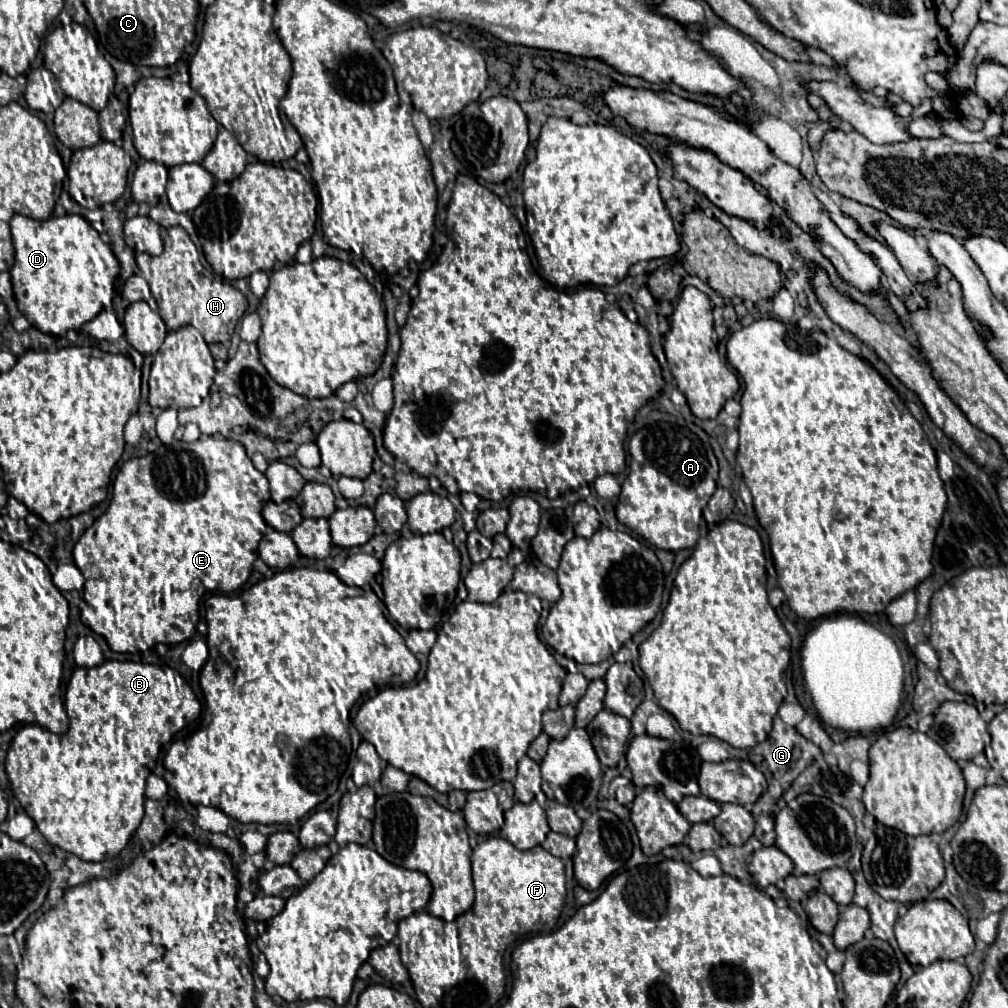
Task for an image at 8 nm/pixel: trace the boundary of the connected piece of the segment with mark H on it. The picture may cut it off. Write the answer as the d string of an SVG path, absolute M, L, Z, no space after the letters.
M171 226L171 230L167 230L161 256L137 253L135 260L141 275L151 286L159 314L169 330L179 330L181 326L191 324L203 334L207 344L227 344L231 340L239 318L247 310L247 298L230 281L203 268L197 246L181 226Z

